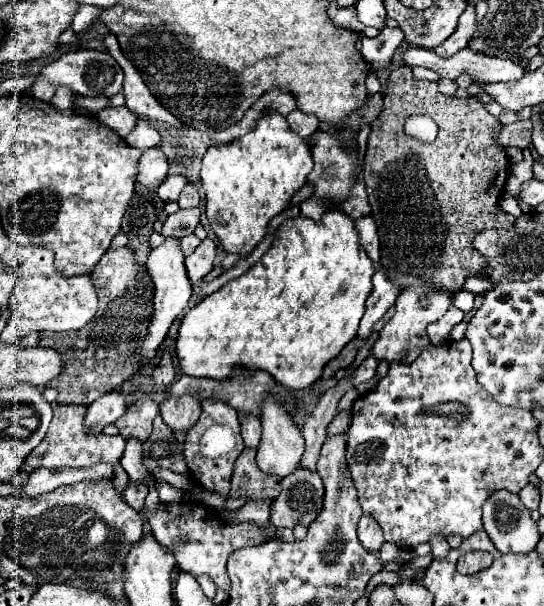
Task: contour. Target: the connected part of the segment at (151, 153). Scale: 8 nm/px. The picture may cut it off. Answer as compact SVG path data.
M148 148L142 152L136 180L146 188L158 188L168 176L168 158L162 148Z

